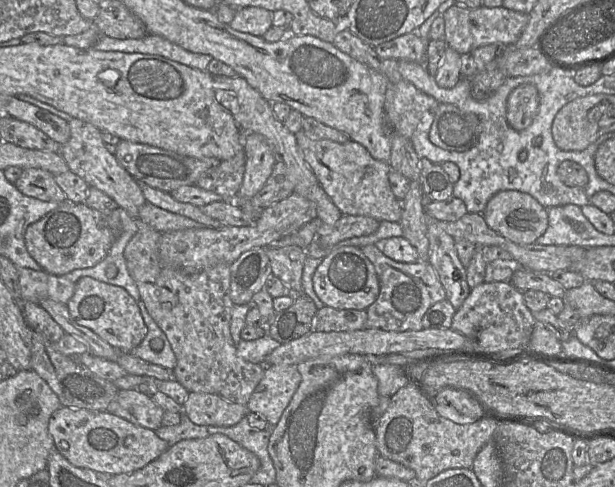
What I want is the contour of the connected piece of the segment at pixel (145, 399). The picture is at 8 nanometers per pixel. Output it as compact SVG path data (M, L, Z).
M121 389L107 412L135 425L155 431L162 426L165 411L148 394L137 389Z

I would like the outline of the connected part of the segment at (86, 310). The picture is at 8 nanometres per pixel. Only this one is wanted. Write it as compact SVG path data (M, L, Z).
M83 277L77 281L74 295L66 307L78 326L91 330L123 353L131 353L141 344L148 332L137 303L125 289L90 277Z

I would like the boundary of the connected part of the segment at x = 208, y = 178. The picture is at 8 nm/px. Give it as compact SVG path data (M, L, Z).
M241 150L233 158L208 169L195 185L225 199L234 199L241 186L245 165L245 152Z

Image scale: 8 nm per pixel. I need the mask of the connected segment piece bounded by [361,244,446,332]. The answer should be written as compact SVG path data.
M374 244L363 246L361 251L373 264L379 280L377 299L366 309L367 328L394 332L423 329L422 318L427 310L446 299L445 290L432 265L419 260L414 263L397 262L385 256Z

